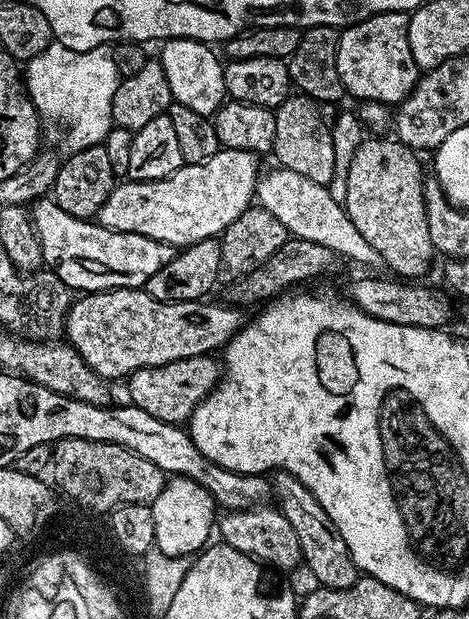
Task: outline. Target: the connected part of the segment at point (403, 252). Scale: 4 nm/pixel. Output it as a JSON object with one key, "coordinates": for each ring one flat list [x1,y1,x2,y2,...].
{"coordinates":[[367,138,360,145,356,154,353,155,353,162,350,163,348,174,348,198,345,203,347,217,353,222,353,226,357,226,357,231,361,234,361,238,365,238,365,242,369,242,369,246,373,246,373,250,377,250,380,261,385,265,388,264,392,268,394,275,399,278,421,278,431,268,431,259,437,256,433,242,429,238,429,218,425,216,425,194,423,193,423,182,425,173,423,173,423,164,419,161,420,153,416,149,410,148,408,144,401,143,398,138]]}

